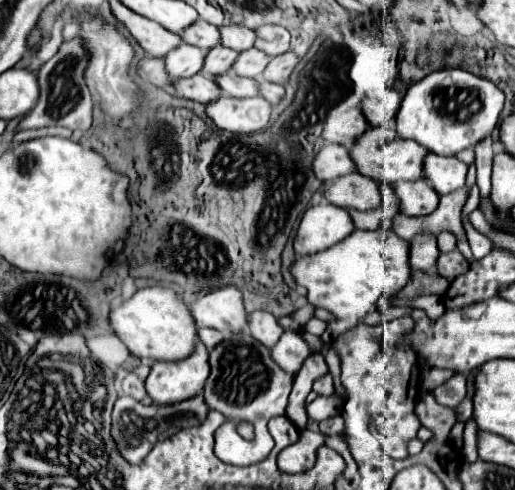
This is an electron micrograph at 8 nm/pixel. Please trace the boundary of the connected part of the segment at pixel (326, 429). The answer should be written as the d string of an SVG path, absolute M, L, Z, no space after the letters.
M332 416L332 418L322 420L320 422L320 432L326 434L326 436L342 434L344 432L344 420L342 420L342 416Z

